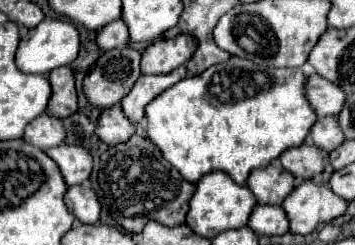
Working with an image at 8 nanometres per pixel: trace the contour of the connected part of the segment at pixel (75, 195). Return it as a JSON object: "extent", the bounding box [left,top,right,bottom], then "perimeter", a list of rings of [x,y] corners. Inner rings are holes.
{"extent":[65,186,101,224],"perimeter":[[[71,186],[65,194],[65,204],[71,214],[83,224],[95,224],[99,222],[101,204],[97,200],[95,190],[83,188],[83,186]]]}

